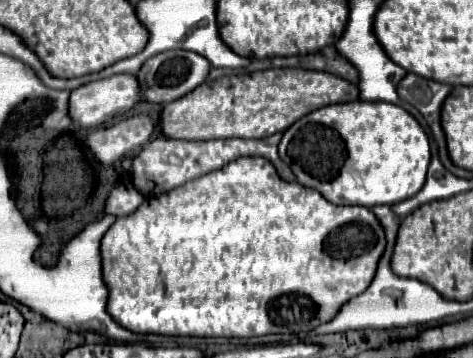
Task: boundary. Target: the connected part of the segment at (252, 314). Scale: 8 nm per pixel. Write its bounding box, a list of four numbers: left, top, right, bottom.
[101,157,385,337]

